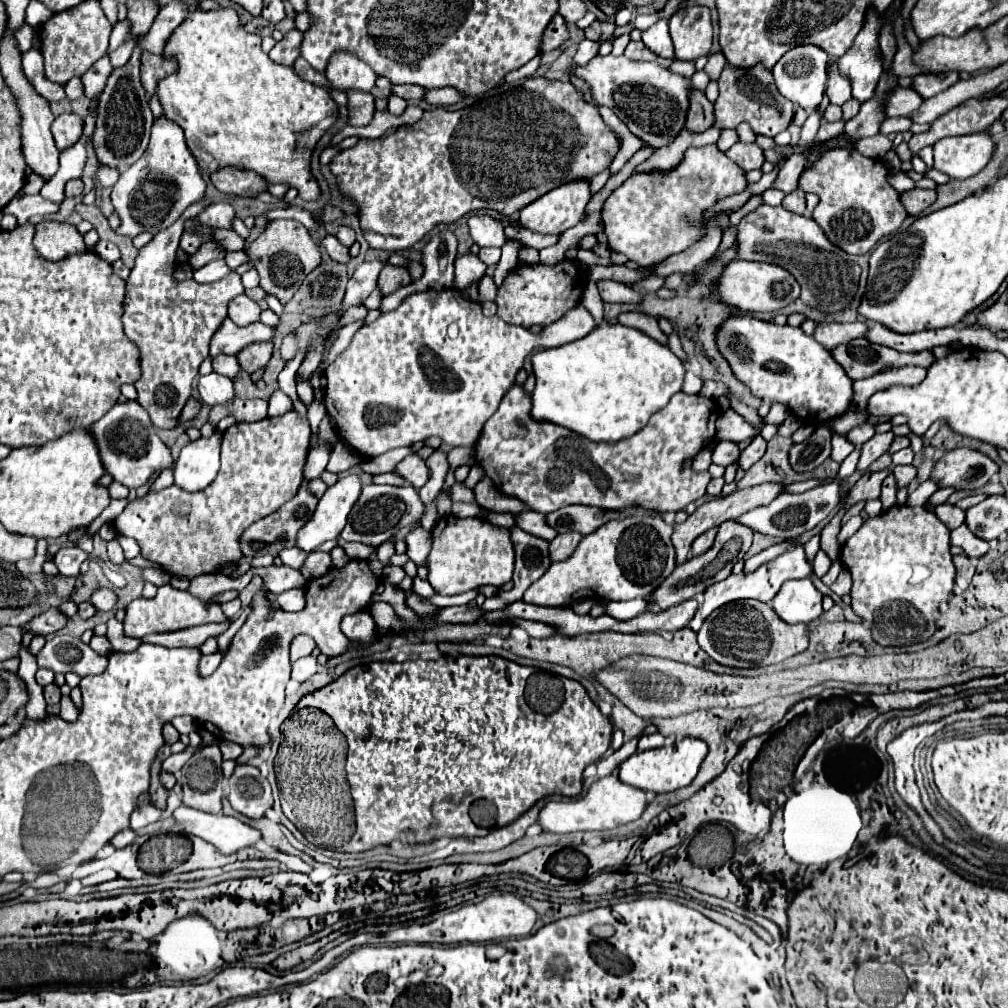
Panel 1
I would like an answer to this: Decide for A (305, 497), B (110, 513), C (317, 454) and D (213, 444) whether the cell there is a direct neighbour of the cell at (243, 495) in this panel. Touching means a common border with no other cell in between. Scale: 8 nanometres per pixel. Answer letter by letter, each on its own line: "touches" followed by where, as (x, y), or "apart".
A: touches (267, 516)
B: touches (119, 513)
C: touches (305, 464)
D: touches (215, 476)

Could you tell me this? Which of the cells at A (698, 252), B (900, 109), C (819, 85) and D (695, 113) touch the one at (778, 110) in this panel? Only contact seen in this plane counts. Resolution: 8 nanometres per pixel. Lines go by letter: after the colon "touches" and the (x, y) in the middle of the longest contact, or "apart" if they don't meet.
A: apart
B: apart
C: touches (779, 90)
D: touches (714, 113)

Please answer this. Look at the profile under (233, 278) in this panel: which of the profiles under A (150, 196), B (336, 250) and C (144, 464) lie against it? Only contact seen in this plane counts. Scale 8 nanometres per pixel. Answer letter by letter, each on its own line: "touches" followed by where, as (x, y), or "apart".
A: touches (180, 215)
B: apart
C: touches (147, 413)

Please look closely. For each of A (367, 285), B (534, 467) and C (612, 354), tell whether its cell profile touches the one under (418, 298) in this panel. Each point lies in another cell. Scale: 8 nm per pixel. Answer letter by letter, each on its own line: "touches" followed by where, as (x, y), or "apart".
A: apart
B: touches (494, 413)
C: touches (571, 341)

